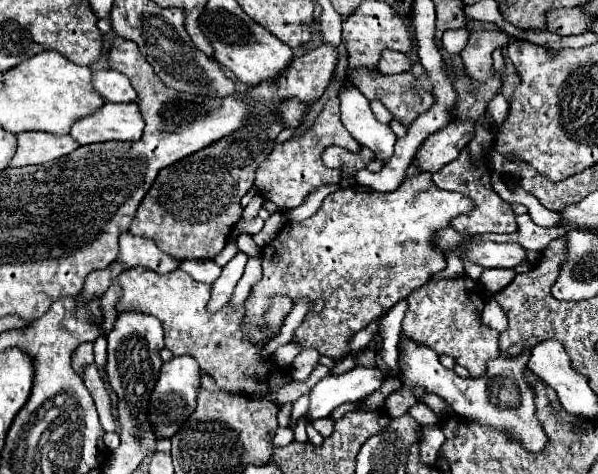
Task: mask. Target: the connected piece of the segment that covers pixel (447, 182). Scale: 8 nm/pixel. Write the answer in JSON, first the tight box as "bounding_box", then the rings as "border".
{"bounding_box":[433,148,517,234],"border":[[[467,148],[459,154],[457,160],[445,164],[439,172],[433,174],[433,182],[443,190],[455,190],[471,196],[475,200],[475,212],[469,212],[467,216],[461,216],[455,220],[455,230],[461,234],[485,234],[485,232],[517,232],[515,214],[511,212],[509,204],[497,196],[497,192],[491,188],[491,170],[487,166],[487,160],[471,160]]]}

